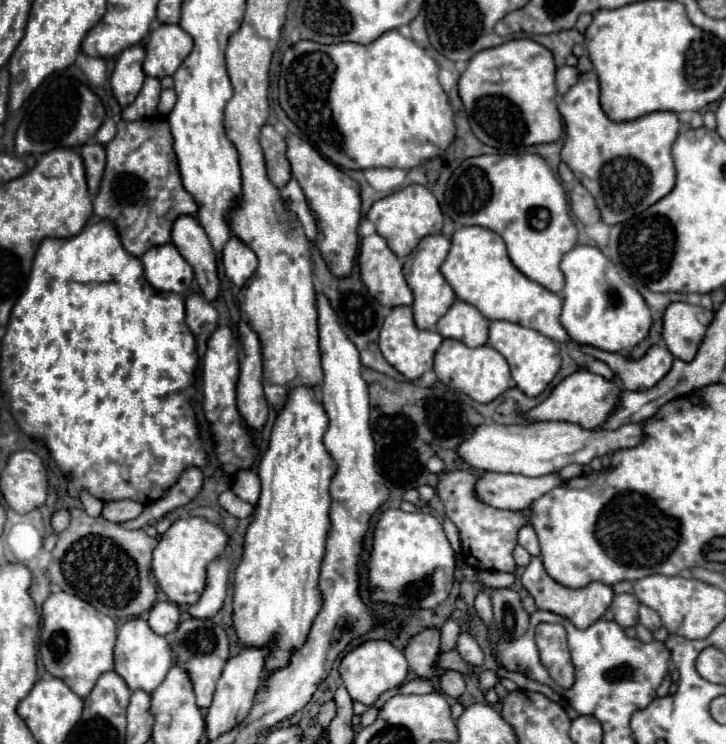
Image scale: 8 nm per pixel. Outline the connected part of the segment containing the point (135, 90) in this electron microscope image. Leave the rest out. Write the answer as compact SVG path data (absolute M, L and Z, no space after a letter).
M139 42L123 50L115 64L111 76L111 90L123 108L137 98L143 86L145 80L143 60L145 60L145 42Z

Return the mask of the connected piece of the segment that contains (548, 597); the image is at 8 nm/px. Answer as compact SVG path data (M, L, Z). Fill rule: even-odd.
M531 558L531 562L525 566L525 572L521 576L521 584L525 586L525 590L533 596L535 604L539 610L549 610L549 612L555 612L567 620L571 620L577 628L587 628L591 626L593 622L597 622L603 612L611 606L613 602L613 588L603 584L603 582L591 582L583 588L567 588L559 582L555 582L543 568L543 562L541 558Z

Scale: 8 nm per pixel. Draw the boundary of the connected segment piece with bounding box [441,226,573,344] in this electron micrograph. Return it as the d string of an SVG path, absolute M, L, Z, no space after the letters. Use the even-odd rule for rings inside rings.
M463 226L451 238L451 250L441 264L445 280L455 290L457 298L469 302L489 320L507 320L529 326L551 340L571 344L567 330L561 326L561 296L523 276L509 260L505 242L499 234L481 226Z

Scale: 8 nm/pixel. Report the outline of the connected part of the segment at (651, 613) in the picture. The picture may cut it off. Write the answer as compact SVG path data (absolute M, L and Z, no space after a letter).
M641 606L641 608L639 608L639 622L641 622L643 626L647 626L651 632L655 632L655 630L661 628L661 618L659 618L659 614L657 614L655 610L647 608L647 606Z

